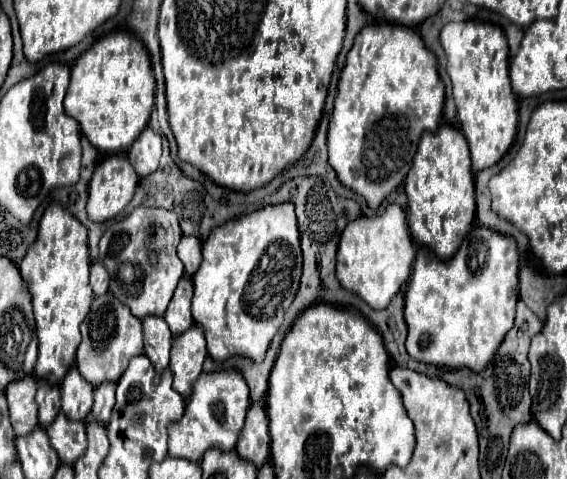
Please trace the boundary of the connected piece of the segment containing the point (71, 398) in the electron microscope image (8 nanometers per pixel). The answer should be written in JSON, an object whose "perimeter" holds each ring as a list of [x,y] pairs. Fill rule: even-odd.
{"perimeter":[[[76,367],[68,371],[62,385],[62,413],[76,421],[84,421],[92,409],[94,387],[78,373]]]}

